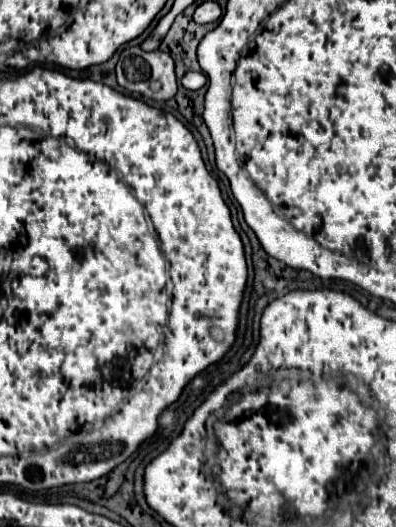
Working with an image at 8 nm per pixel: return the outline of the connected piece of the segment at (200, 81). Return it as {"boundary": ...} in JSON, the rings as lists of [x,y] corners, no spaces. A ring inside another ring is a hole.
{"boundary":[[[187,72],[187,74],[181,78],[181,84],[183,84],[187,90],[199,90],[199,88],[205,84],[205,76],[199,74],[199,72]]]}

